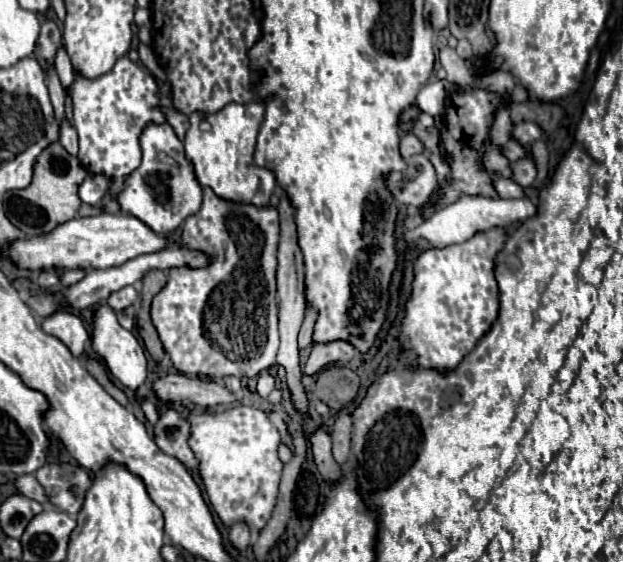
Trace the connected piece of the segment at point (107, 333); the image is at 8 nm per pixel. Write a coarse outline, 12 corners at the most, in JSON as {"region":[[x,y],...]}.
{"region":[[101,303],[93,351],[127,389],[145,383],[147,359],[135,335]]}

